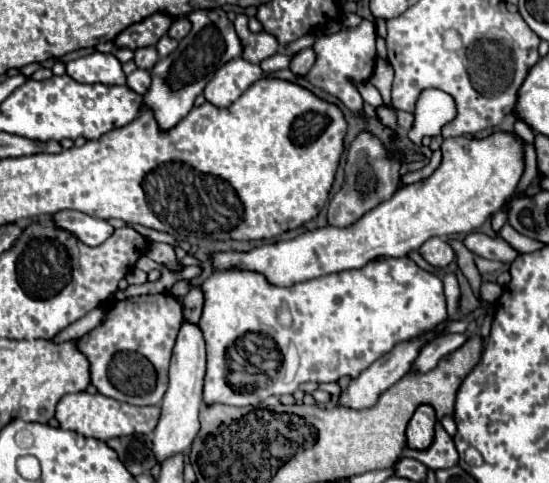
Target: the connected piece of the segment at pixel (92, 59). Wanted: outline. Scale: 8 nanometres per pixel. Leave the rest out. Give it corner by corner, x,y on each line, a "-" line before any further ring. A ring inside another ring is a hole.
91,53
67,63
67,75
79,83
125,85
121,63
111,53

